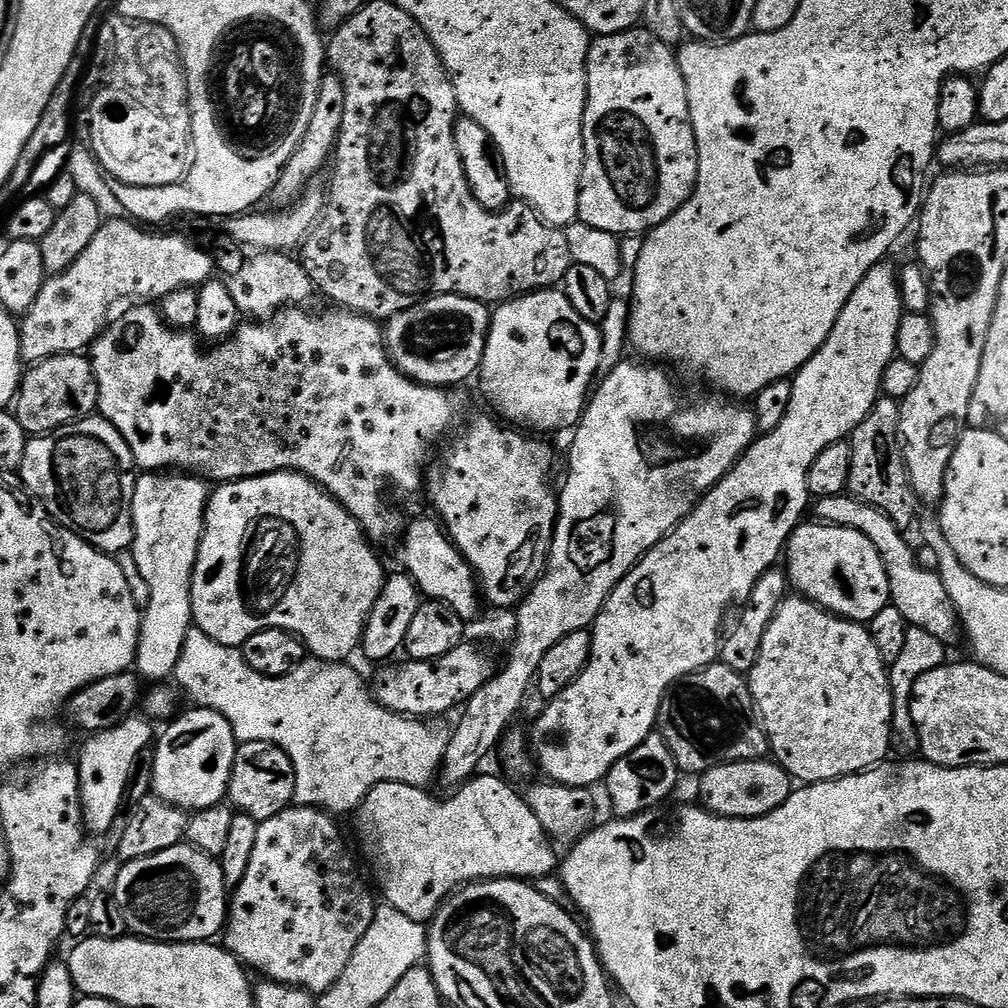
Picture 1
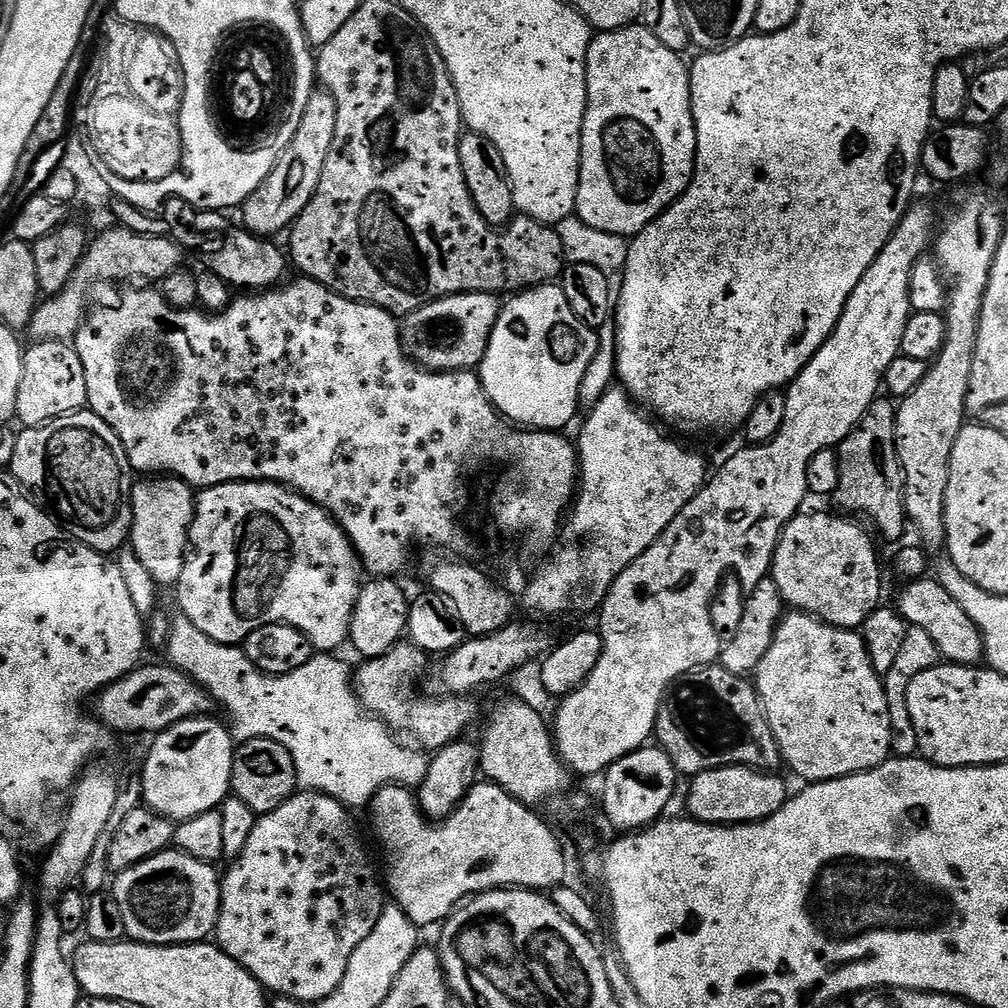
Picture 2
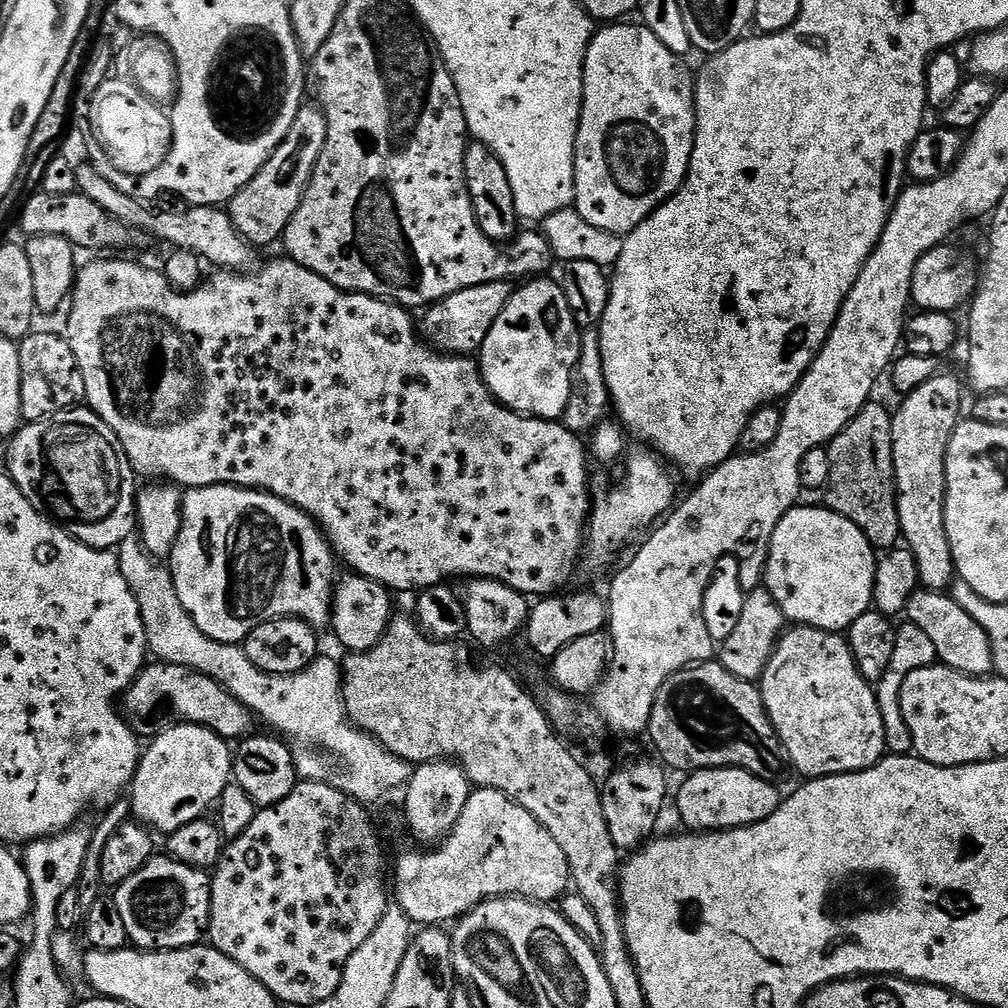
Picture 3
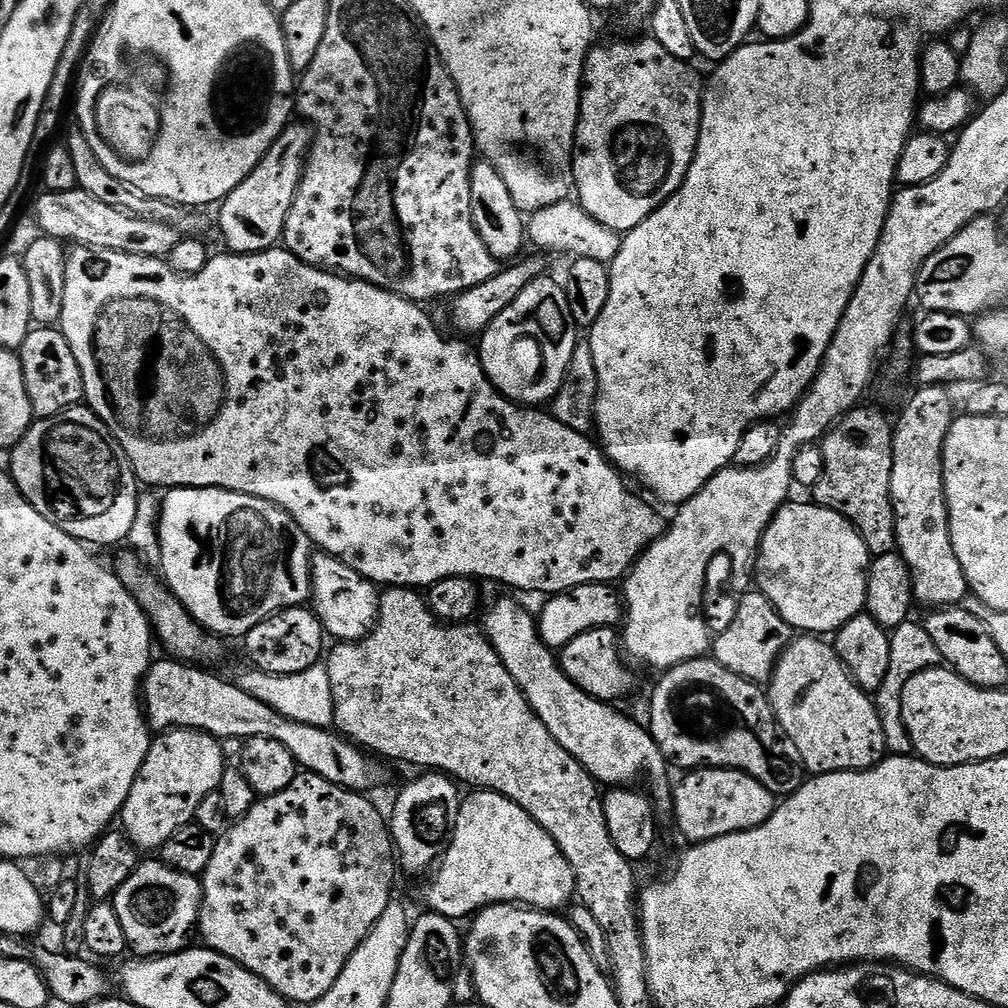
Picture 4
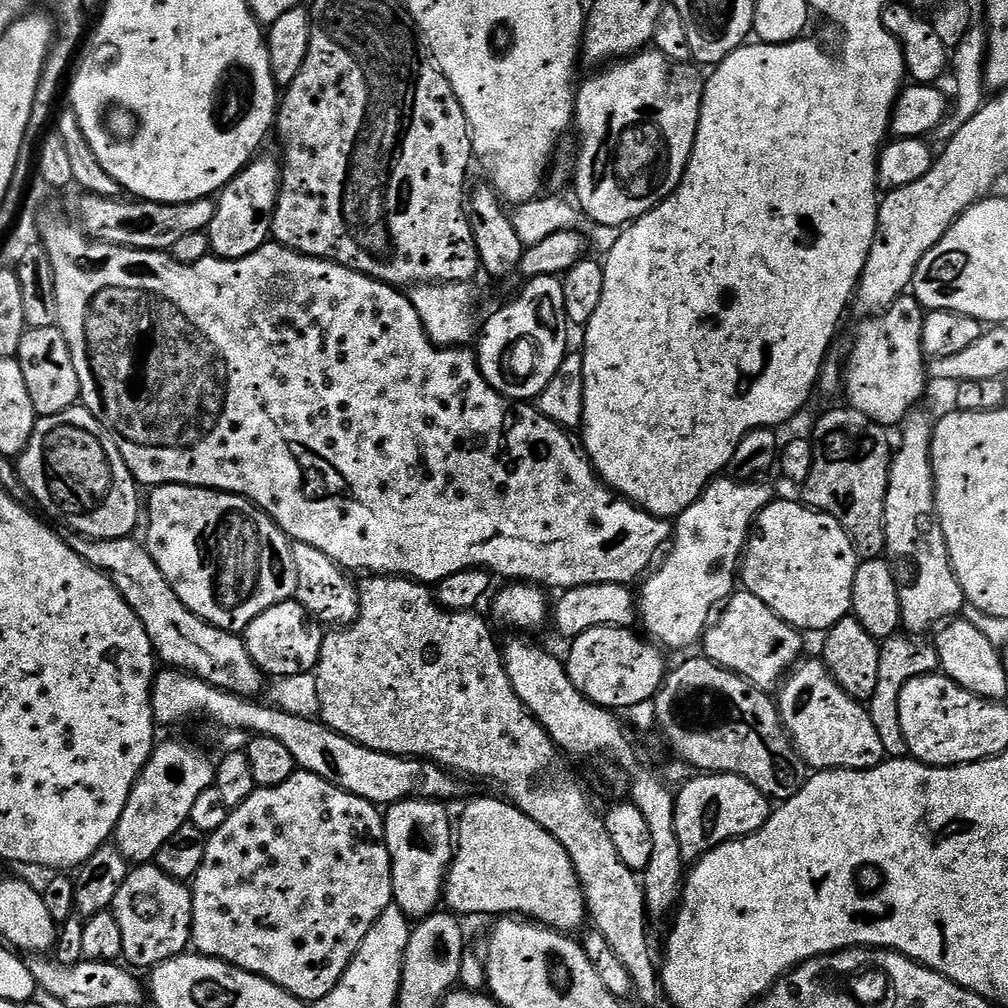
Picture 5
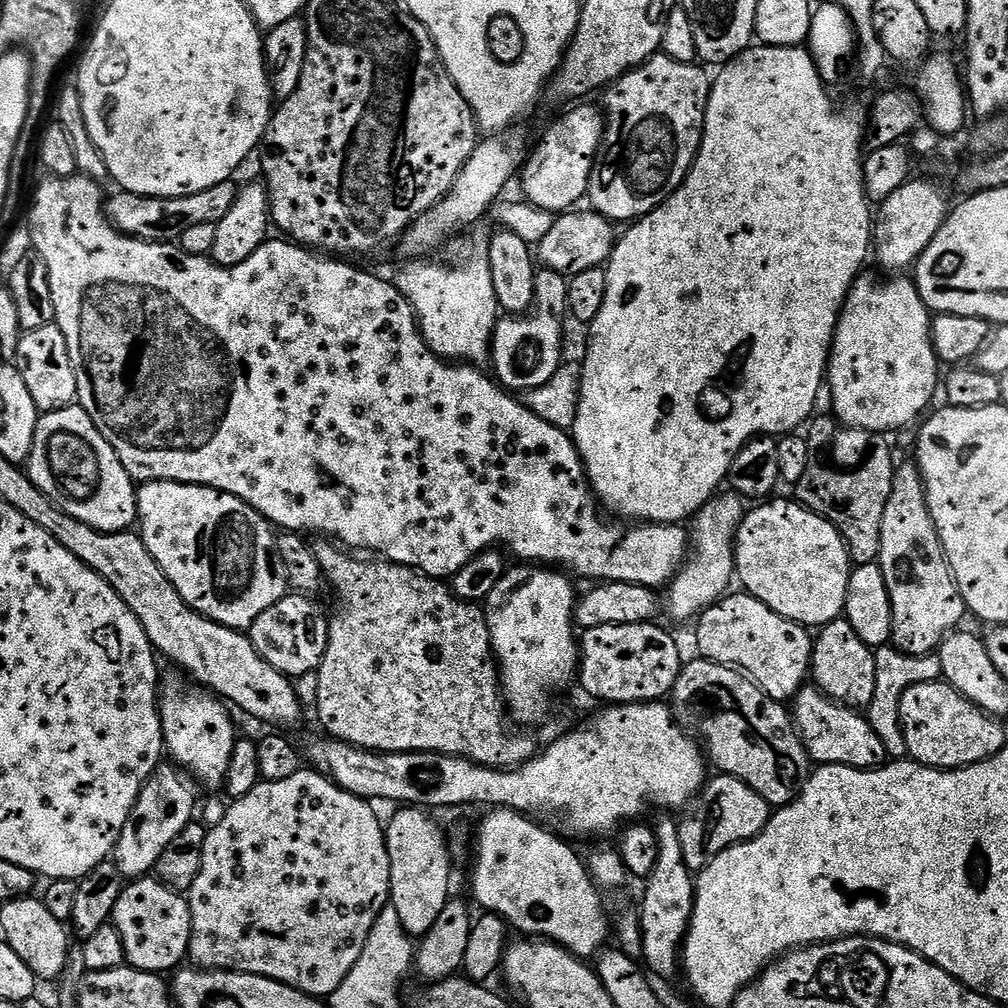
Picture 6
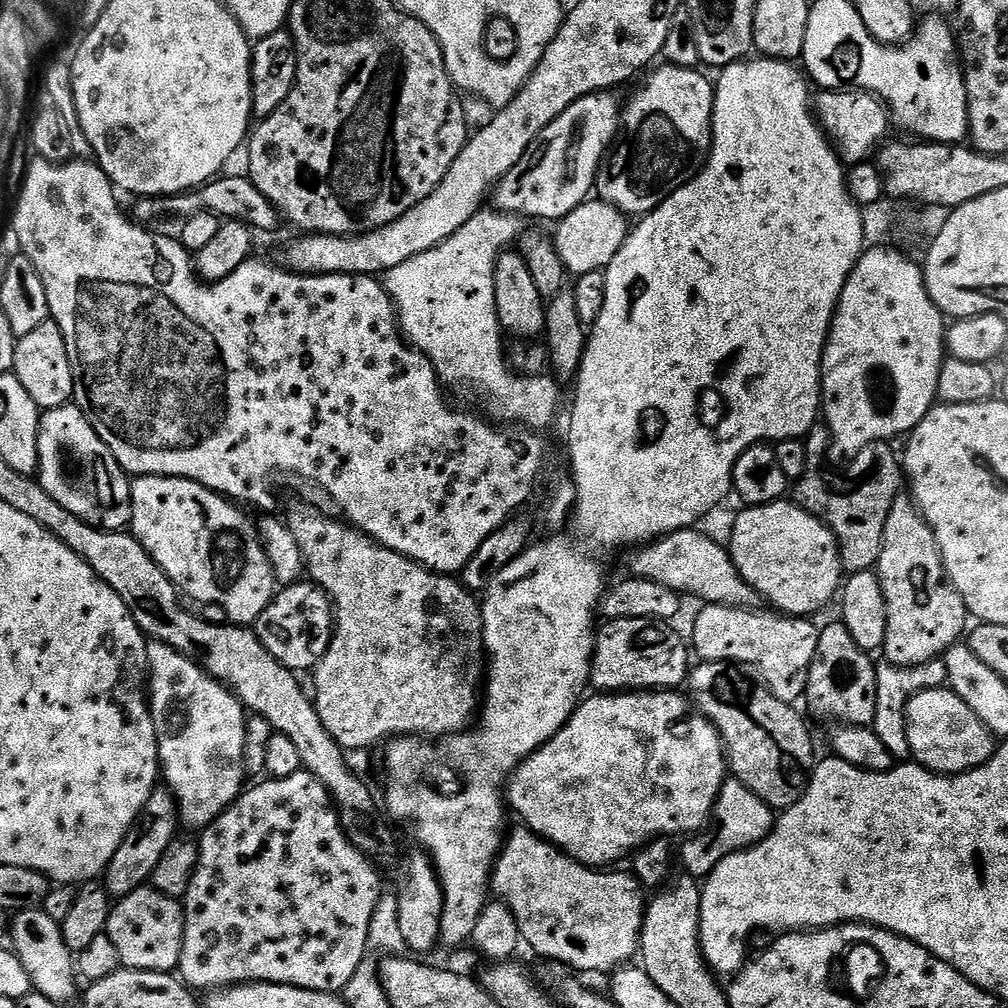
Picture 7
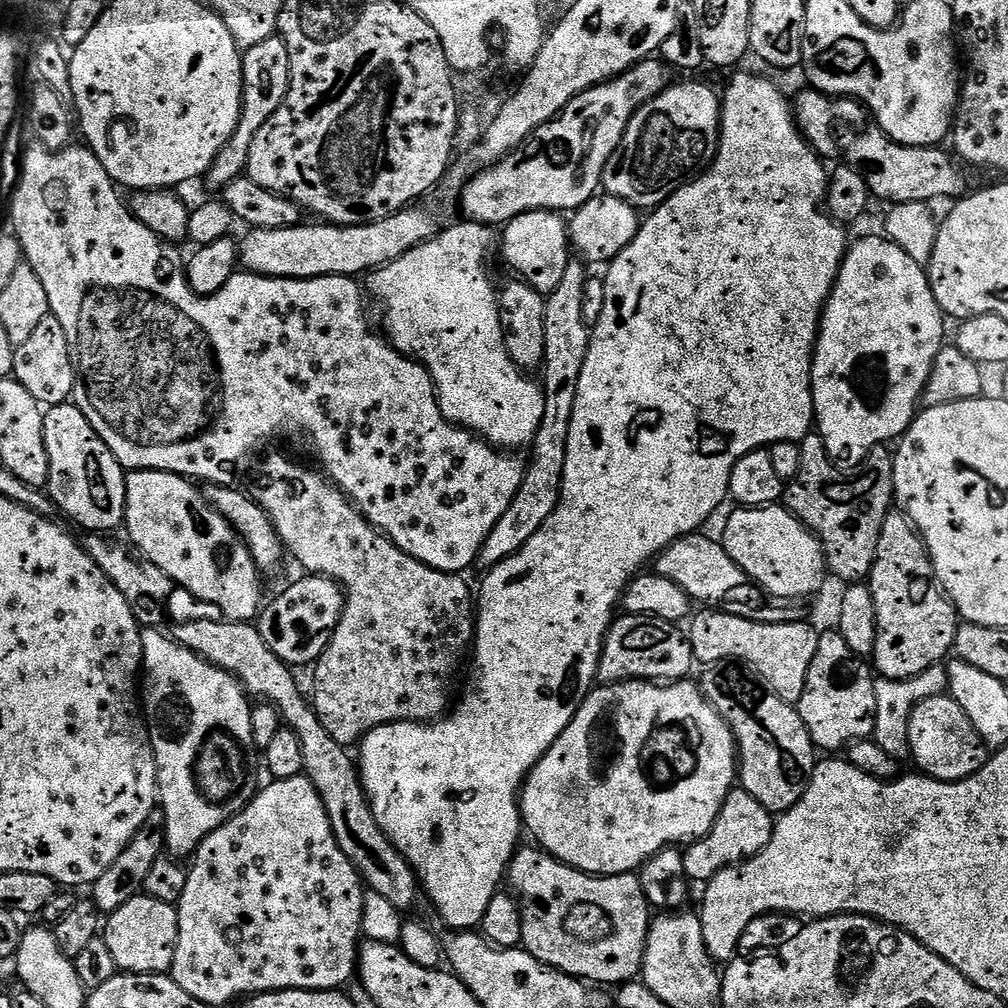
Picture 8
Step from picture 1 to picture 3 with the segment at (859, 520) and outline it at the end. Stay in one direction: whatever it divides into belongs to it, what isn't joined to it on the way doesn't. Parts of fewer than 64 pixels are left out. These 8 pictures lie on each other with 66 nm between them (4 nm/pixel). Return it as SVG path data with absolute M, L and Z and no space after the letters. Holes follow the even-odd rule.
M940 590L915 591L908 600L906 620L914 626L922 626L923 632L934 641L936 659L944 667L965 672L967 676L987 676L993 671L990 638L986 638L986 630L982 630L982 626L978 626L978 622L974 622L974 618L970 618L970 614L966 614L966 610L962 610L951 595Z

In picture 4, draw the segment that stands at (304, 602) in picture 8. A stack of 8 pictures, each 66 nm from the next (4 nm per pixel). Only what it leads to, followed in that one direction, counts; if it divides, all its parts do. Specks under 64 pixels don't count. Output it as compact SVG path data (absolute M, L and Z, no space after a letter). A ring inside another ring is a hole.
M311 607L283 608L270 618L266 618L254 630L250 630L243 637L242 644L248 651L248 656L253 660L255 667L262 672L269 672L275 676L289 676L302 674L310 670L315 664L321 663L325 655L324 640L326 633Z

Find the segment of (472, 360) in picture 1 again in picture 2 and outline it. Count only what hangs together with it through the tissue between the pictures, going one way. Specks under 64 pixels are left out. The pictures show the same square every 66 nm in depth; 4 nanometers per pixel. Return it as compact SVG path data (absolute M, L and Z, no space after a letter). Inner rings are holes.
M460 292L456 296L443 296L441 300L431 300L418 310L407 313L400 324L400 341L404 351L430 372L467 372L479 369L490 342L490 334L500 317L502 300L491 292Z

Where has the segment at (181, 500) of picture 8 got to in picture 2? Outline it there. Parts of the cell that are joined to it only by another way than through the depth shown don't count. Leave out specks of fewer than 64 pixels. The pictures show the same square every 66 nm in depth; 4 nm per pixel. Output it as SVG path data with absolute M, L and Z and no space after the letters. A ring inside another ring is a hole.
M237 482L234 484L219 484L213 488L203 489L195 497L196 513L192 515L192 525L188 531L188 554L184 557L182 574L180 581L174 586L174 592L180 599L179 611L182 615L194 622L202 634L214 638L214 642L223 644L243 645L244 639L254 630L262 626L271 624L289 624L294 626L313 646L313 649L320 654L332 654L336 648L345 647L348 640L348 631L350 630L350 618L354 606L360 597L362 581L365 579L366 572L360 562L360 556L356 553L356 547L352 545L348 535L340 529L338 522L324 508L319 508L315 502L308 500L298 492L293 492L291 488L283 484L270 484L267 482Z

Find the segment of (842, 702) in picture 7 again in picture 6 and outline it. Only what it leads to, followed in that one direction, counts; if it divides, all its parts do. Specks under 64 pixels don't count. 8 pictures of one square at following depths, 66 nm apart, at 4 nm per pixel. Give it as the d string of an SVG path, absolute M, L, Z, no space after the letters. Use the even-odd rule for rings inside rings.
M845 618L830 622L819 629L812 645L810 676L815 687L828 699L843 704L845 708L867 709L868 703L874 698L875 669L875 651L869 648L866 642L862 642Z

